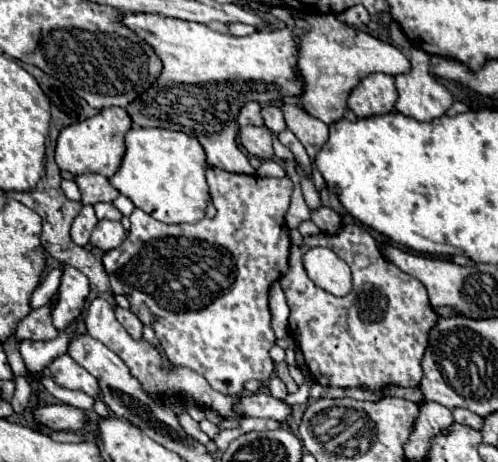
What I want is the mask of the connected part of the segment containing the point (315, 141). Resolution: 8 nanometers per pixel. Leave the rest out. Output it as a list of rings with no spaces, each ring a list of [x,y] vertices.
[[[282,104],[280,106],[284,112],[284,120],[286,126],[294,132],[294,136],[302,142],[302,146],[306,148],[308,156],[312,162],[312,180],[314,180],[317,191],[326,186],[325,180],[315,165],[315,158],[318,150],[324,146],[324,142],[328,140],[328,126],[324,122],[320,122],[318,118],[306,114],[304,110],[300,110],[298,106],[292,104]]]

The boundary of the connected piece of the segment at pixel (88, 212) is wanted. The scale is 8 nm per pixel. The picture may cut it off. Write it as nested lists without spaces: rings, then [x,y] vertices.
[[[82,206],[80,214],[76,216],[74,224],[72,224],[72,230],[70,230],[70,236],[72,236],[72,242],[76,242],[78,246],[86,246],[90,242],[90,234],[96,226],[96,214],[94,214],[94,208],[92,206]]]

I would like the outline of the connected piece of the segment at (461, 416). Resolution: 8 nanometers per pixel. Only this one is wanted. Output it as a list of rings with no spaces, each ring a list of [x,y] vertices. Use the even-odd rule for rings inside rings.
[[[454,408],[452,410],[452,416],[458,424],[466,424],[466,426],[472,426],[476,430],[482,428],[482,418],[478,414],[472,414],[470,410],[464,410],[464,408]]]

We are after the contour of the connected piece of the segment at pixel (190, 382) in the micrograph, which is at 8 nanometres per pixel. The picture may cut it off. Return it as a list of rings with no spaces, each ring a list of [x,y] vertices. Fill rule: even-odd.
[[[94,298],[92,302],[90,302],[90,306],[88,306],[88,310],[86,310],[86,328],[88,328],[88,334],[92,336],[92,338],[96,338],[96,340],[100,340],[104,346],[108,346],[112,352],[116,352],[124,362],[126,362],[126,366],[130,368],[130,372],[132,372],[132,376],[136,376],[140,382],[142,382],[142,386],[144,386],[144,390],[146,392],[150,392],[150,394],[154,394],[154,396],[168,396],[168,394],[190,394],[202,408],[214,408],[214,410],[218,410],[224,418],[228,418],[228,416],[234,416],[236,412],[232,410],[232,404],[236,402],[236,398],[234,396],[224,396],[224,394],[220,394],[220,392],[216,392],[216,390],[212,390],[210,388],[210,384],[200,376],[200,374],[196,374],[194,370],[188,370],[188,368],[176,368],[176,372],[166,372],[164,368],[162,368],[162,364],[160,364],[160,356],[158,356],[158,352],[146,342],[146,340],[132,340],[130,336],[128,336],[128,332],[124,330],[124,326],[116,320],[116,314],[114,314],[114,306],[106,300],[106,298]]]

